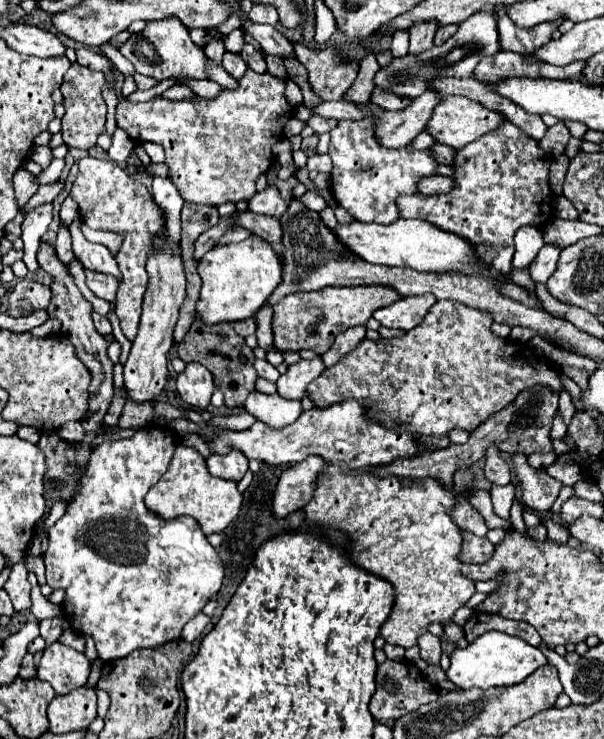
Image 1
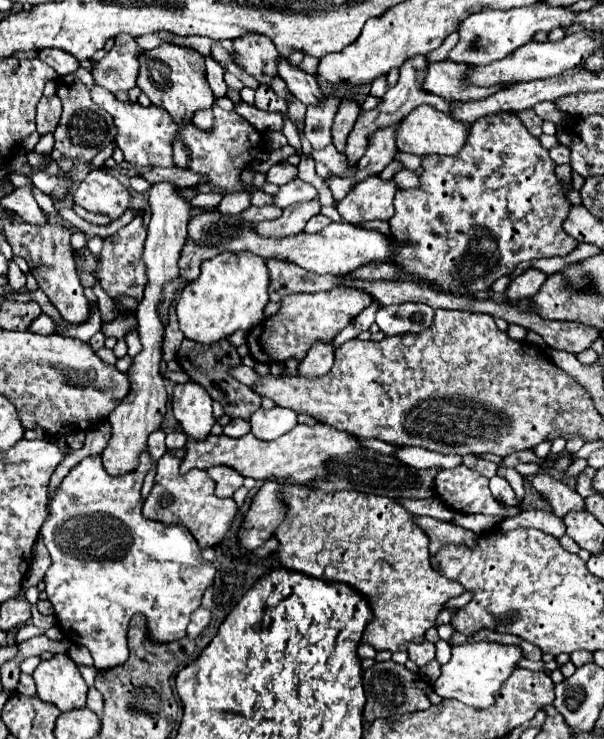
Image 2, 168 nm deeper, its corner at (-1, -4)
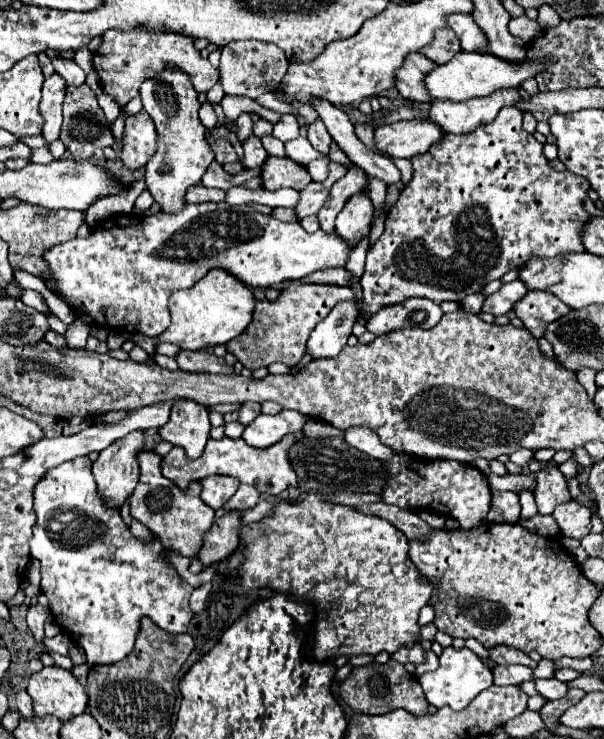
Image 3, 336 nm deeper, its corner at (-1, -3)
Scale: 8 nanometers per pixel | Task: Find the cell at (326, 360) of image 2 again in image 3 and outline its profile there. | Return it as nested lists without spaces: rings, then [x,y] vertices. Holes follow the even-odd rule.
[[[340,301],[336,307],[320,321],[310,339],[308,339],[308,353],[312,359],[322,357],[336,357],[342,347],[348,341],[348,335],[352,335],[352,325],[358,321],[358,303],[352,301]]]

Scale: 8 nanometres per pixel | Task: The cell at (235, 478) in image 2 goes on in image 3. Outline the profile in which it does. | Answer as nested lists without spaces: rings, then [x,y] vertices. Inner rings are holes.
[[[212,475],[208,479],[202,479],[202,501],[212,507],[212,509],[220,509],[226,505],[226,501],[236,493],[240,481],[232,479],[232,477],[220,477],[220,475]]]

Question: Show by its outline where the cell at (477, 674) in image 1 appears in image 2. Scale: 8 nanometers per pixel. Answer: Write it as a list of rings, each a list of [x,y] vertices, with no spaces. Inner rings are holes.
[[[466,642],[460,646],[452,646],[452,658],[442,666],[440,678],[434,682],[434,692],[442,698],[454,698],[468,706],[488,708],[494,704],[496,692],[500,692],[502,684],[508,676],[520,668],[518,662],[524,660],[524,652],[520,646],[512,644],[496,644],[496,642]]]

